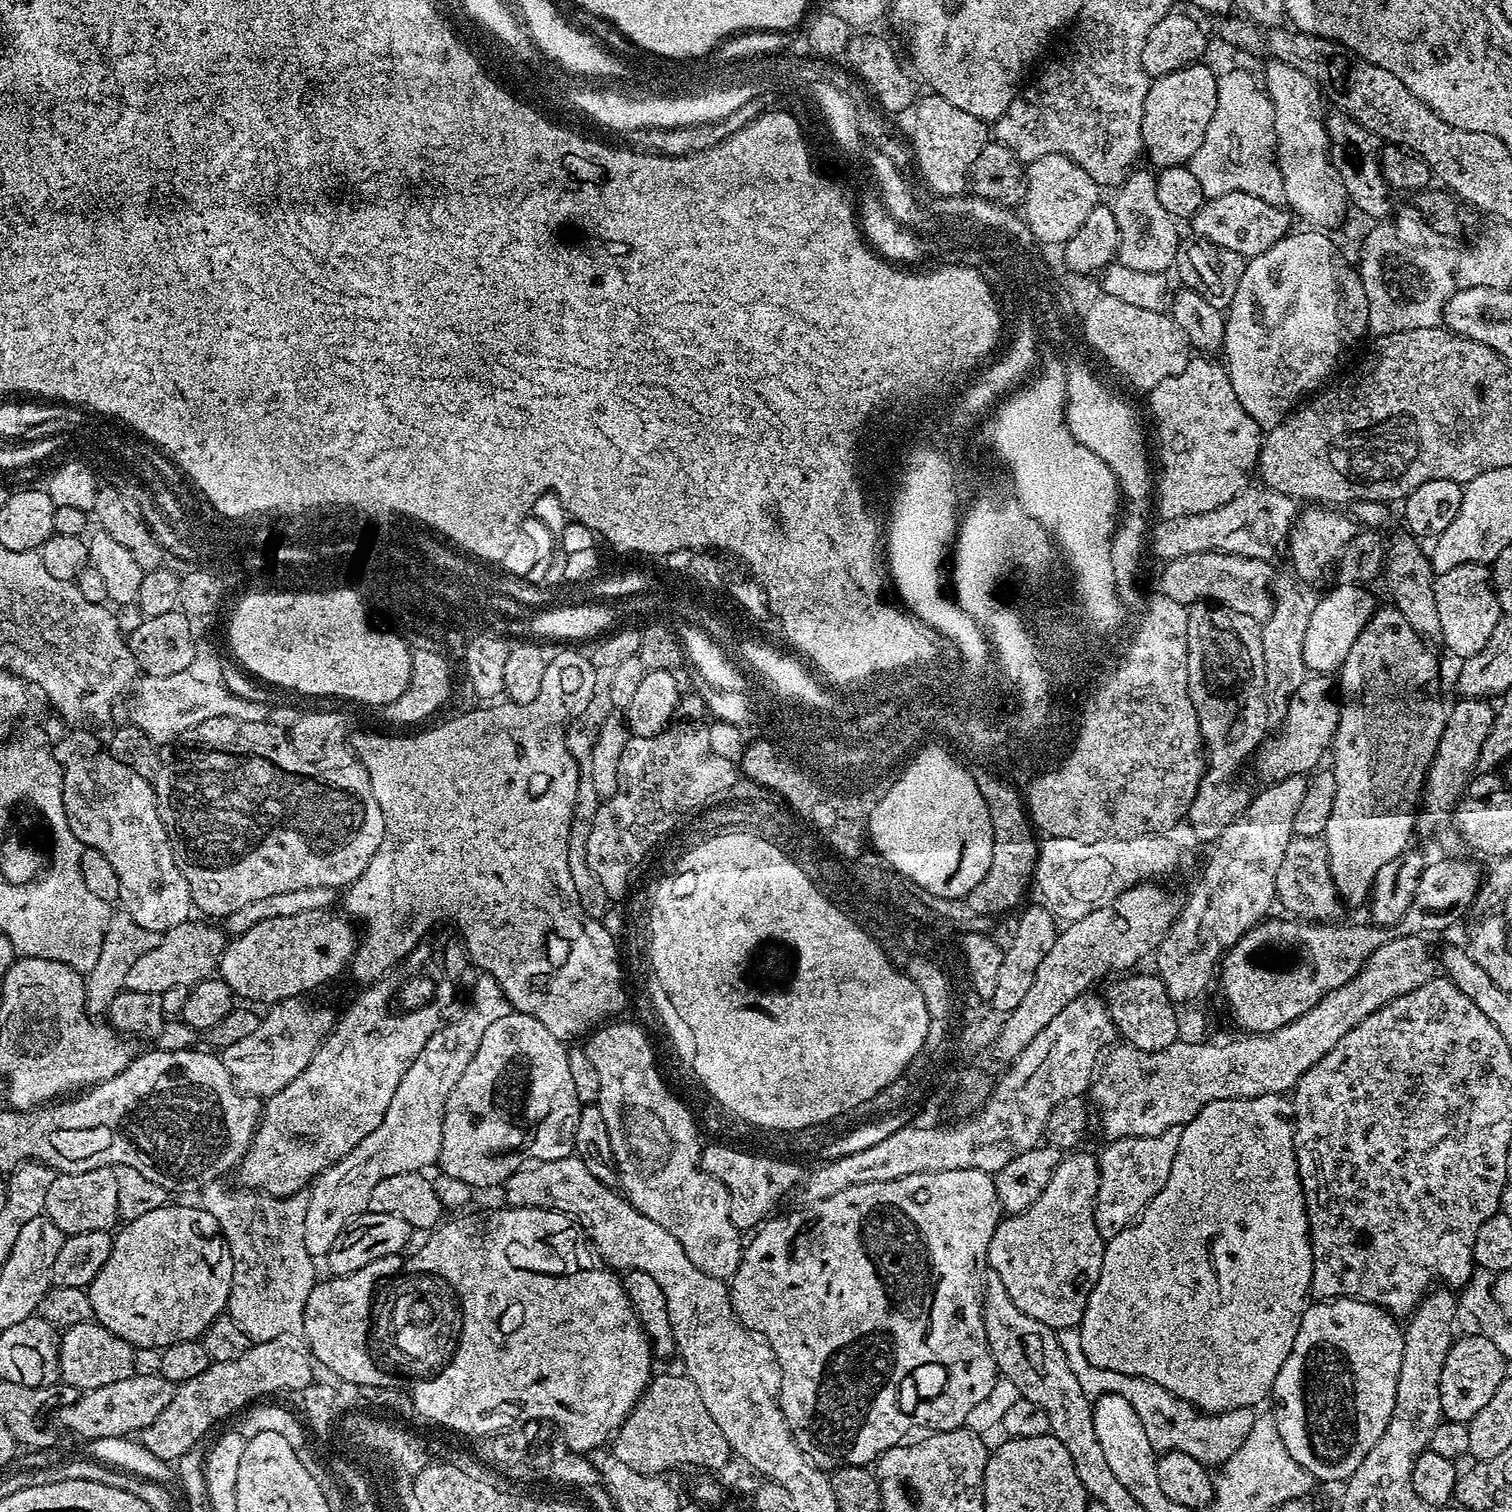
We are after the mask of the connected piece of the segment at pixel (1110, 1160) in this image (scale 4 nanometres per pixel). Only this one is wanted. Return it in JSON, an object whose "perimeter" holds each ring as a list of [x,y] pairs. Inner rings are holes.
{"perimeter":[[[1180,1129],[1162,1130],[1162,1134],[1149,1136],[1131,1136],[1105,1143],[1104,1153],[1099,1153],[1100,1177],[1098,1178],[1098,1194],[1094,1206],[1094,1226],[1098,1226],[1098,1234],[1105,1242],[1113,1240],[1122,1230],[1139,1220],[1144,1207],[1166,1186],[1166,1178],[1170,1178],[1170,1166],[1174,1166],[1174,1154],[1178,1154]]]}

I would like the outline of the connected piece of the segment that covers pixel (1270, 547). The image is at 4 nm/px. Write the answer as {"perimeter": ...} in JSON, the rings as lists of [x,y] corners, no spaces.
{"perimeter":[[[1249,486],[1240,492],[1230,502],[1218,506],[1214,510],[1206,510],[1206,514],[1183,515],[1181,518],[1170,518],[1157,521],[1150,532],[1150,548],[1155,554],[1167,562],[1180,557],[1203,552],[1225,552],[1228,555],[1242,555],[1246,558],[1275,561],[1275,556],[1282,552],[1292,533],[1292,526],[1298,519],[1296,513],[1297,501],[1286,494],[1278,494],[1272,488]]]}

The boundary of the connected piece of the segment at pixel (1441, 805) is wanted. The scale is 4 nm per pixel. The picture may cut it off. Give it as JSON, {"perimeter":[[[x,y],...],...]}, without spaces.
{"perimeter":[[[1457,699],[1453,708],[1447,709],[1444,717],[1442,738],[1434,750],[1434,758],[1424,776],[1424,791],[1416,812],[1415,831],[1424,836],[1436,834],[1449,823],[1454,809],[1465,795],[1464,787],[1472,780],[1472,771],[1477,771],[1479,751],[1496,721],[1497,709],[1487,699]]]}

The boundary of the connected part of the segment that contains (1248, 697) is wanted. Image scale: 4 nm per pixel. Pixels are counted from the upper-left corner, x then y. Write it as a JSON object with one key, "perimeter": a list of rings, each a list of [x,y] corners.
{"perimeter":[[[1208,602],[1195,603],[1188,608],[1188,625],[1186,626],[1186,642],[1188,643],[1188,693],[1190,694],[1190,698],[1192,699],[1192,705],[1194,706],[1194,710],[1196,711],[1196,717],[1200,722],[1200,735],[1206,745],[1206,771],[1204,776],[1200,780],[1200,785],[1198,786],[1198,790],[1194,794],[1194,802],[1188,807],[1188,815],[1186,817],[1187,823],[1192,823],[1192,832],[1197,836],[1200,840],[1209,840],[1209,842],[1215,842],[1220,839],[1221,834],[1226,830],[1226,826],[1230,826],[1230,822],[1234,822],[1243,812],[1246,810],[1246,806],[1248,805],[1250,799],[1250,792],[1247,792],[1246,789],[1243,788],[1240,784],[1235,784],[1236,780],[1236,771],[1239,770],[1240,767],[1243,766],[1244,763],[1249,763],[1250,757],[1256,750],[1260,747],[1262,743],[1266,740],[1266,737],[1269,735],[1268,731],[1268,720],[1270,721],[1270,713],[1268,710],[1268,698],[1264,691],[1264,687],[1266,686],[1266,662],[1262,660],[1262,634],[1260,633],[1260,629],[1262,624],[1258,621],[1255,621],[1254,618],[1247,617],[1246,614],[1236,613],[1232,609],[1228,609],[1226,607],[1221,606],[1213,606]]]}

